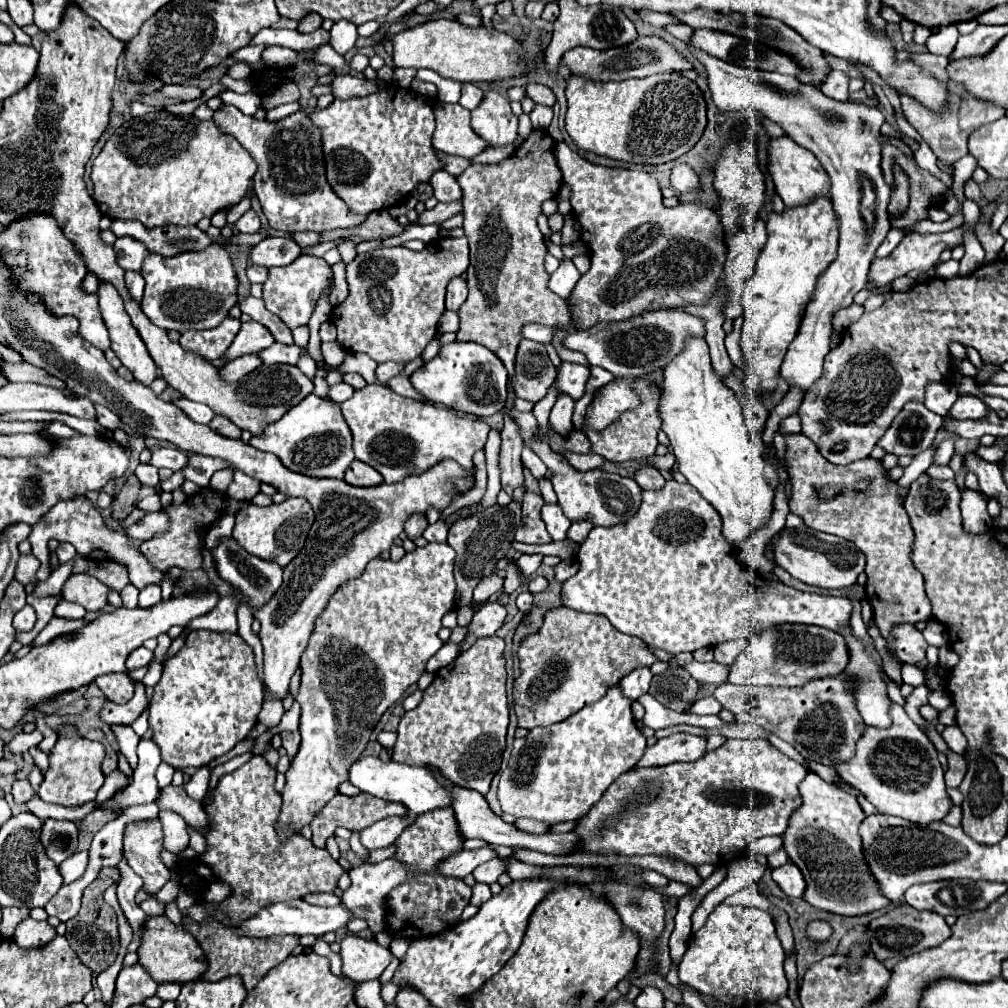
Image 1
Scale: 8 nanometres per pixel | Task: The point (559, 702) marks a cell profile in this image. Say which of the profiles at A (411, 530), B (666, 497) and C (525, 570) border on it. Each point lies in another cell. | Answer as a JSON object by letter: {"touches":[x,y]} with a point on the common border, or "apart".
{"A":"apart","B":{"touches":[609,622]},"C":"apart"}

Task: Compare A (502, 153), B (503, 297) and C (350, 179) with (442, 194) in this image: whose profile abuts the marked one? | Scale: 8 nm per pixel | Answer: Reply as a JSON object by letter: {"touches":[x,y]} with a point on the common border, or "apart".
{"A":"apart","B":{"touches":[460,187]},"C":{"touches":[434,172]}}

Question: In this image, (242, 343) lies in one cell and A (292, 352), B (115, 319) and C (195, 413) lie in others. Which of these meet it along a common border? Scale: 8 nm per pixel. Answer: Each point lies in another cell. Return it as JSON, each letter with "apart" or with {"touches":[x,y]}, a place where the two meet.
{"A":{"touches":[265,348]},"B":"apart","C":"apart"}

